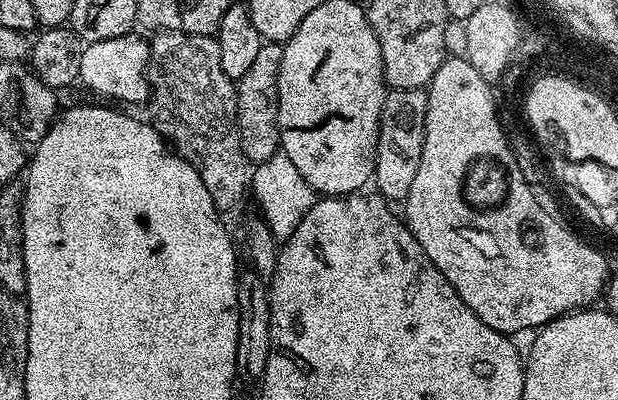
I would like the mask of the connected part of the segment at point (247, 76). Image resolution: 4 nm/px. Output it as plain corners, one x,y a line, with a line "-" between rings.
263,43
256,60
236,83
238,91
238,134
242,136
242,153
247,162
259,163
268,160
280,149
278,131
278,84
280,83
280,59
282,45

